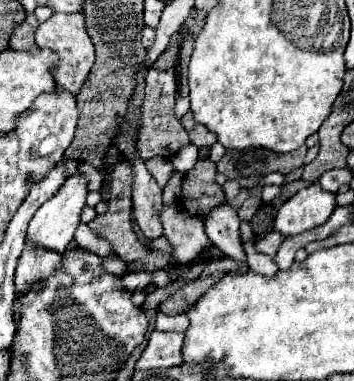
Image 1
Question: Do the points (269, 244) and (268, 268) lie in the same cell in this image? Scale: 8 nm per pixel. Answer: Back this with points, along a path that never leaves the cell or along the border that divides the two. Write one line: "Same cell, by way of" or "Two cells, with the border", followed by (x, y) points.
Two cells, with the border (256, 240), (257, 250), (259, 252), (268, 254), (269, 256), (274, 258)

